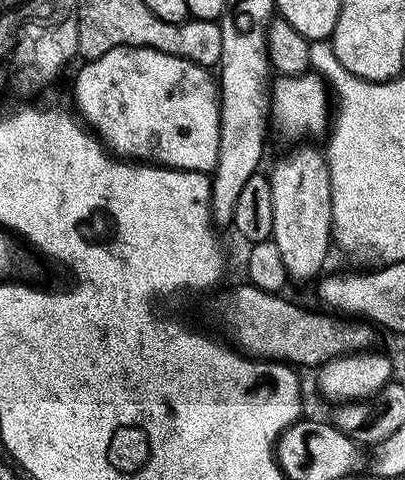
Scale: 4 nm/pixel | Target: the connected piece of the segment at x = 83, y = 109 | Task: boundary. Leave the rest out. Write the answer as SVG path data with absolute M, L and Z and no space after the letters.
M113 47L80 67L74 108L82 124L120 159L210 174L219 158L220 119L217 81L207 73L204 66L165 51Z

